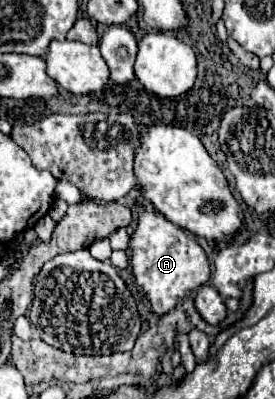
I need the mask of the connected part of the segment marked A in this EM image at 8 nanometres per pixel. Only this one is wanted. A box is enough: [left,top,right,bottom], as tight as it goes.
[130,205,210,317]

